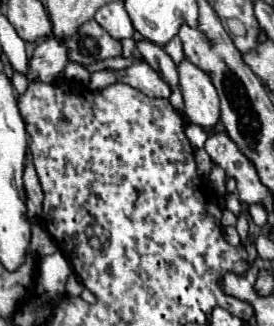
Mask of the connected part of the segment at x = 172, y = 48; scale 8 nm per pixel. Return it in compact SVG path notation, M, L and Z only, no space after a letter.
M173 36L173 38L169 40L169 44L165 46L165 50L167 50L167 54L173 58L175 64L179 64L179 62L183 60L183 48L181 48L181 40L179 40L177 36Z

